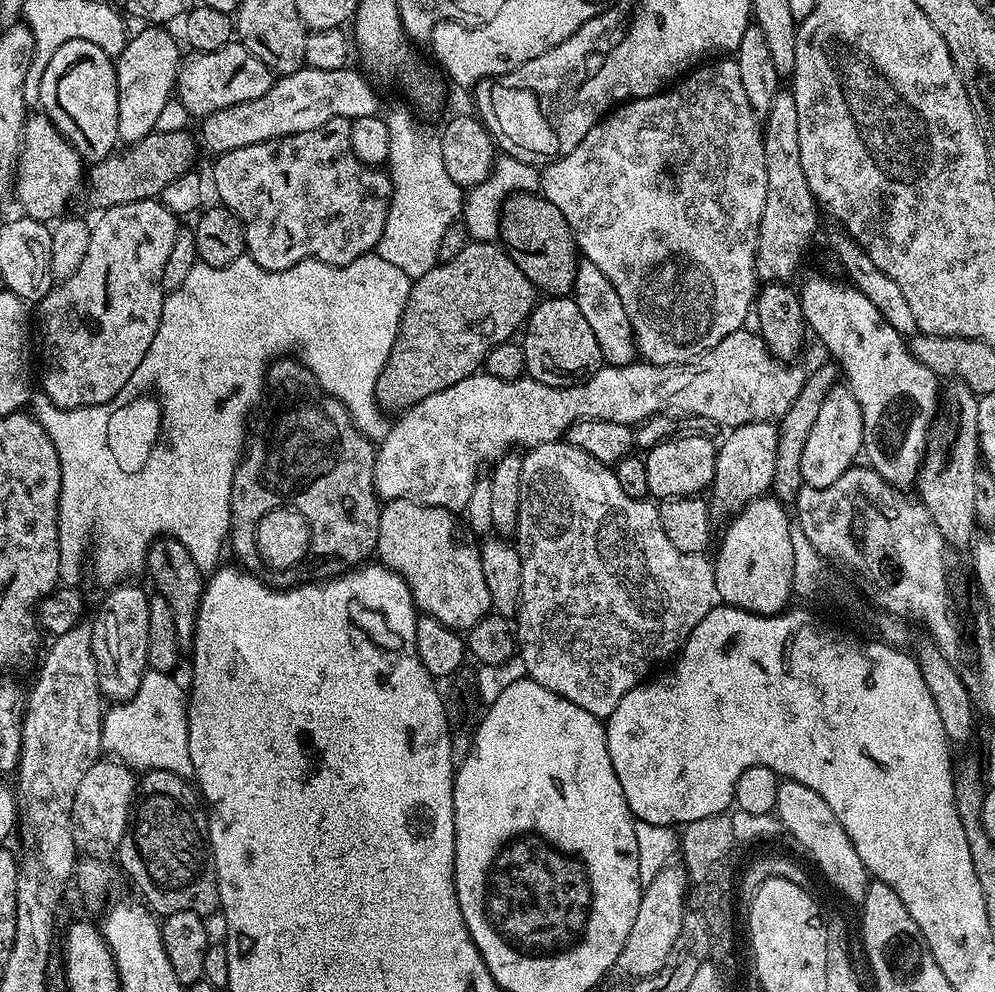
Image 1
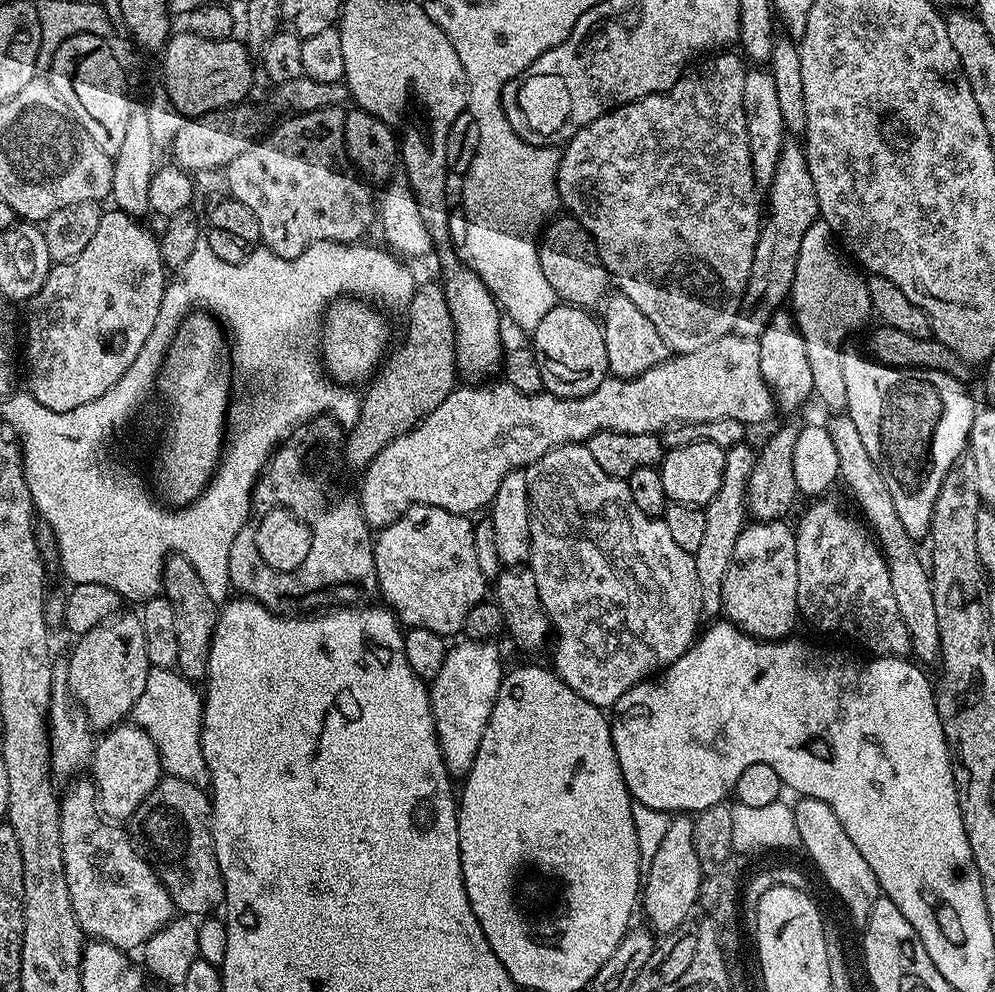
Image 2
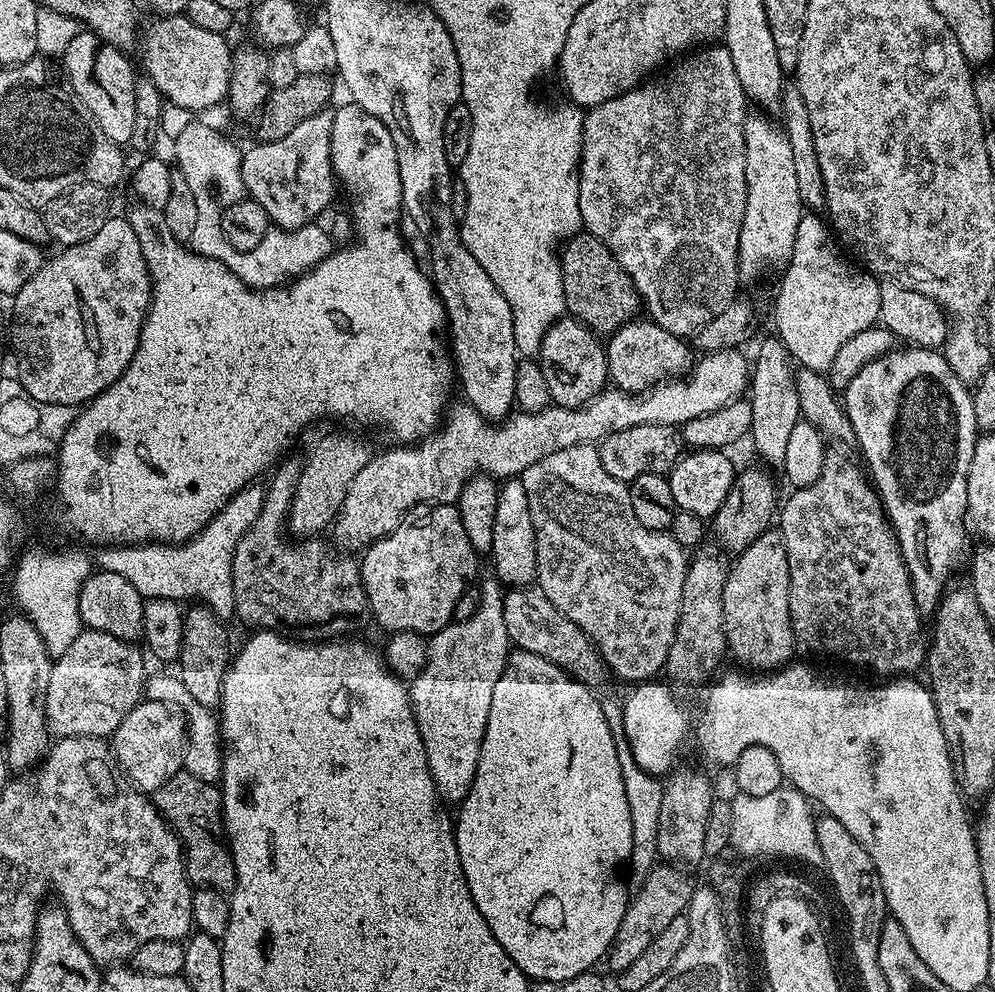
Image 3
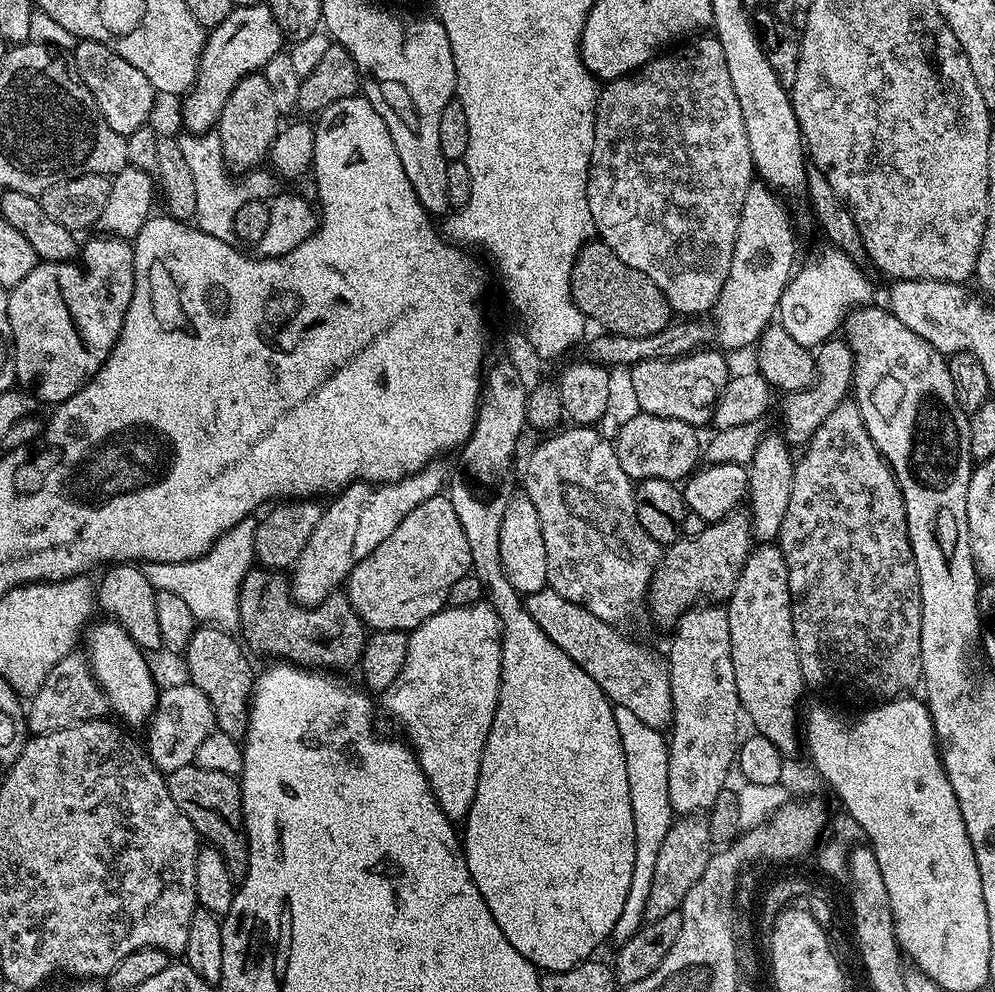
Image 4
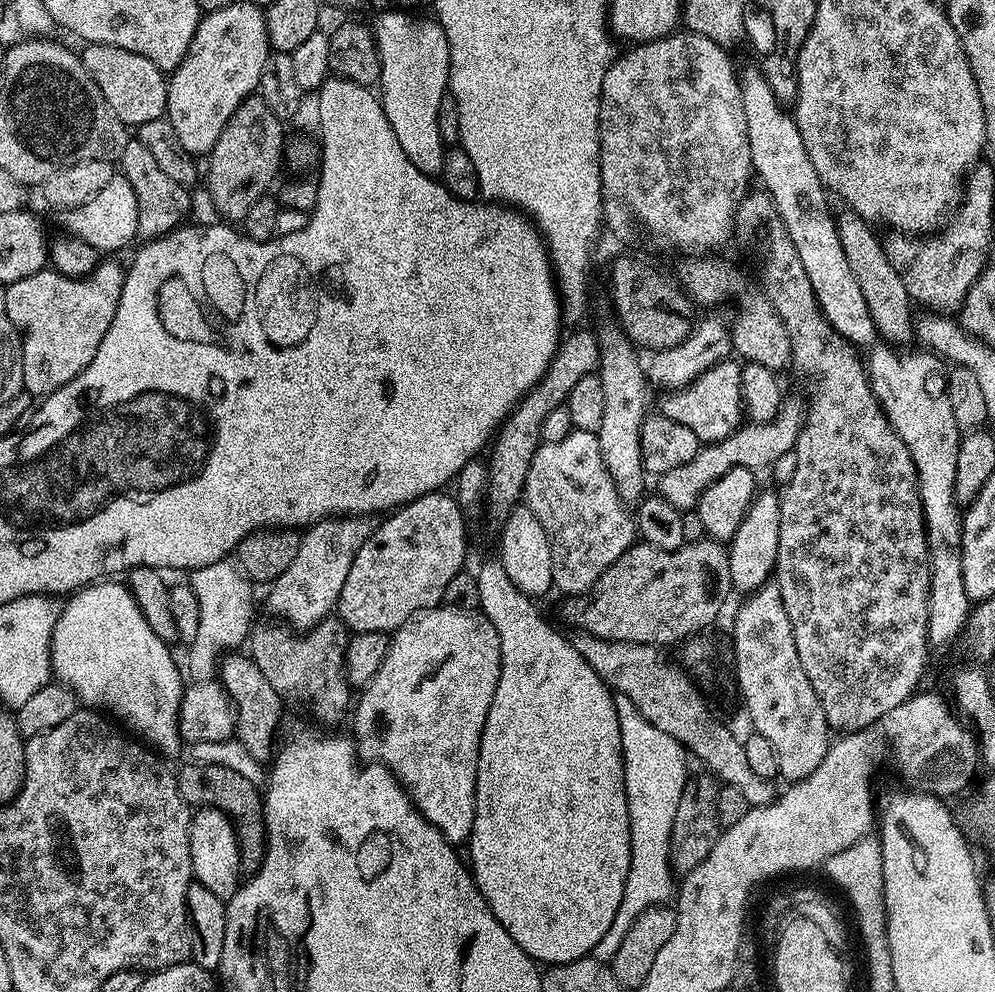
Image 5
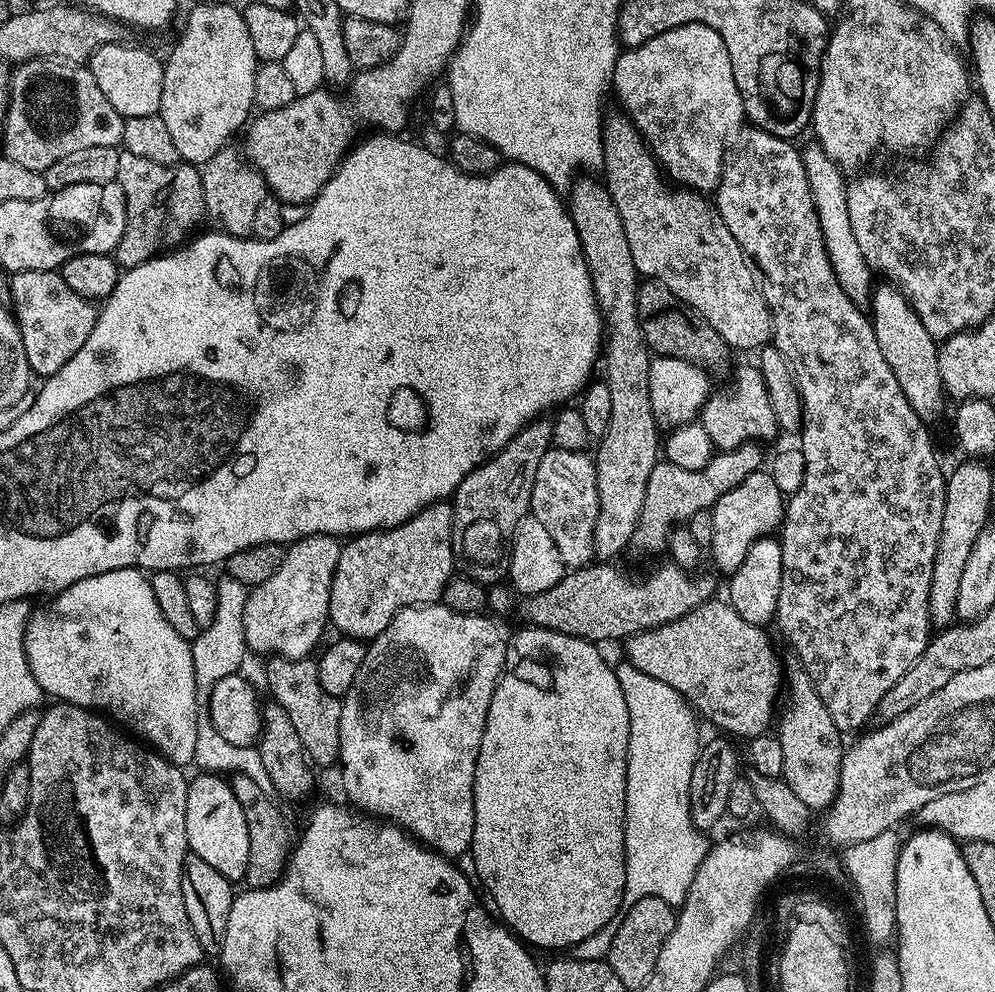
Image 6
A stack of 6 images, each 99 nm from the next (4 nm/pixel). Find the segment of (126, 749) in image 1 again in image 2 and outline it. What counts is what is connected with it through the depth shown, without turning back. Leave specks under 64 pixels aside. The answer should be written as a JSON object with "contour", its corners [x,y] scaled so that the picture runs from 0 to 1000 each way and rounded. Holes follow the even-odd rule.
{"contour":[[[150,676],[149,691],[143,696],[143,704],[133,714],[131,726],[136,733],[144,736],[153,747],[161,764],[161,773],[174,786],[186,786],[202,792],[210,789],[209,773],[203,760],[201,741],[205,723],[205,707],[196,693],[161,694],[162,678]]]}

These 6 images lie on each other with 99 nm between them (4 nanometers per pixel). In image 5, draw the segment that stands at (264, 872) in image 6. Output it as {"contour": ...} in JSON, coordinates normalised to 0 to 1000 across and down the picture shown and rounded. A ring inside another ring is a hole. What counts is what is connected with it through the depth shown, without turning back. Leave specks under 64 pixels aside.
{"contour":[[[190,768],[185,775],[180,775],[177,783],[177,791],[181,794],[183,804],[190,813],[208,813],[222,815],[233,827],[237,834],[237,844],[241,850],[241,878],[246,884],[254,883],[260,877],[265,868],[265,807],[263,798],[258,791],[251,788],[251,784],[243,784],[239,776],[231,776],[231,772],[215,772],[214,770],[199,770]]]}

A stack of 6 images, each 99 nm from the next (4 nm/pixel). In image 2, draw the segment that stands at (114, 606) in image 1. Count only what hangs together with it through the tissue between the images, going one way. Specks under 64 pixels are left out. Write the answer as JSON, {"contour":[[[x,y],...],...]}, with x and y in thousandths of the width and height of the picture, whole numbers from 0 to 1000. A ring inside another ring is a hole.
{"contour":[[[125,615],[112,625],[94,631],[94,635],[79,642],[75,648],[72,662],[66,666],[68,696],[93,735],[112,736],[132,719],[139,704],[143,704],[143,696],[147,696],[149,691],[151,670],[143,627],[136,616]]]}

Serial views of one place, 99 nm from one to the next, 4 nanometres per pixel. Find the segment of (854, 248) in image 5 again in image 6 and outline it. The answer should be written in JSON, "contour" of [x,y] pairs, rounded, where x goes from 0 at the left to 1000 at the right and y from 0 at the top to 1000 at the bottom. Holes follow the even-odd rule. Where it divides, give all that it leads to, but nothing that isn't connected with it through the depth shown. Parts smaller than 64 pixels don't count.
{"contour":[[[891,284],[881,285],[876,291],[874,322],[878,341],[882,341],[882,353],[886,353],[886,361],[890,361],[894,373],[898,373],[898,381],[903,381],[903,389],[907,389],[911,405],[915,405],[926,423],[936,425],[943,422],[949,411],[951,396],[943,377],[945,352],[942,343],[935,337],[935,333],[931,333],[931,329],[927,329],[927,321],[919,317],[913,301]]]}

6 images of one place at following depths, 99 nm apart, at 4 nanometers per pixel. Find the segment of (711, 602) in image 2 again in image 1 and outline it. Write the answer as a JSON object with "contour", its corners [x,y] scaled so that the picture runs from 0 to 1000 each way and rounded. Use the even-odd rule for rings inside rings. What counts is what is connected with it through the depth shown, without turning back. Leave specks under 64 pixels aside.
{"contour":[[[767,423],[735,432],[720,453],[720,473],[714,493],[714,511],[717,521],[732,522],[750,511],[761,500],[767,500],[776,491],[778,474],[782,470],[782,435],[779,426]]]}

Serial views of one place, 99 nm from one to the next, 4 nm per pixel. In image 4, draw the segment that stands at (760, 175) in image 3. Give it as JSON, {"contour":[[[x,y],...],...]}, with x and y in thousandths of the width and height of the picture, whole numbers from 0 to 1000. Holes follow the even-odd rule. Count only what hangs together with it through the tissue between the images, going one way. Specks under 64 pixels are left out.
{"contour":[[[757,183],[750,192],[734,260],[734,276],[730,276],[726,296],[722,296],[714,316],[718,343],[725,347],[721,347],[725,352],[755,352],[763,344],[777,326],[786,296],[798,277],[802,266],[800,234],[796,231],[796,218],[791,208],[783,201],[787,202],[767,183]]]}

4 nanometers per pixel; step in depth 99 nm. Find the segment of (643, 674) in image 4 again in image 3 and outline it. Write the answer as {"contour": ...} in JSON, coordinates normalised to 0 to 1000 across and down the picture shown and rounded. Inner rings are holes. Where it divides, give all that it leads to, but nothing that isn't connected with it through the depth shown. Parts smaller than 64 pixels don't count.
{"contour":[[[528,591],[508,596],[507,622],[512,646],[520,654],[535,659],[541,659],[553,667],[557,667],[563,674],[585,688],[589,693],[603,696],[610,685],[613,685],[611,670],[603,661],[595,644],[581,632],[549,599],[542,591]]]}

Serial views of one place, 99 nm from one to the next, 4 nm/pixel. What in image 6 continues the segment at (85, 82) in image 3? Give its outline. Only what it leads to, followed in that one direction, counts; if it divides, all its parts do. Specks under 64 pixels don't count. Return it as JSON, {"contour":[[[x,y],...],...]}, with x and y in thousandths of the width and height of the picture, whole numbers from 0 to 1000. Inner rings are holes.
{"contour":[[[104,44],[86,63],[94,75],[94,83],[103,90],[107,103],[119,111],[126,119],[143,119],[160,114],[163,103],[163,79],[165,78],[165,60],[157,57],[149,48],[140,48],[137,44]]]}

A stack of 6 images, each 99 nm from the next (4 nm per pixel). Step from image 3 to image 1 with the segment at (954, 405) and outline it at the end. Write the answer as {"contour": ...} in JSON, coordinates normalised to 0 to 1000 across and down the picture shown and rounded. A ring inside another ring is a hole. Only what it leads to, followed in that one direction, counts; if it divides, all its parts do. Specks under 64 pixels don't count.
{"contour":[[[812,278],[808,287],[803,287],[804,303],[808,326],[813,332],[820,334],[822,342],[828,346],[835,362],[846,374],[850,389],[858,397],[862,409],[866,413],[866,429],[868,430],[867,459],[872,459],[871,467],[890,486],[906,494],[913,494],[922,487],[925,479],[925,470],[935,451],[933,434],[937,431],[937,422],[942,422],[943,412],[947,407],[947,387],[937,374],[923,361],[919,361],[911,346],[886,316],[874,305],[870,296],[859,292],[852,292],[844,284],[838,284],[832,278]]]}

